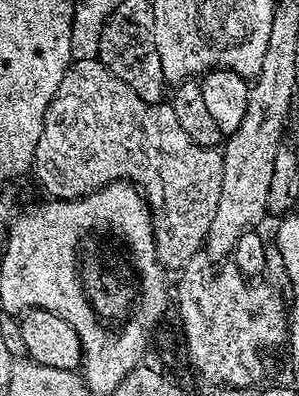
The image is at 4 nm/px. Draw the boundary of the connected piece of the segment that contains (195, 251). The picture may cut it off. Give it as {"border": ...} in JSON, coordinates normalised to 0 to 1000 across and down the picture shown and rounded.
{"border":[[[251,152],[147,288],[147,328],[134,359],[120,359],[107,444],[140,462],[157,497],[201,505],[254,505],[365,465],[445,465],[502,518],[515,548],[515,619],[532,667],[559,682],[602,682],[679,634],[709,551],[722,551],[722,520],[736,520],[749,409],[729,374],[656,369],[615,338],[579,260],[482,258],[441,217],[415,217],[331,152]]]}

